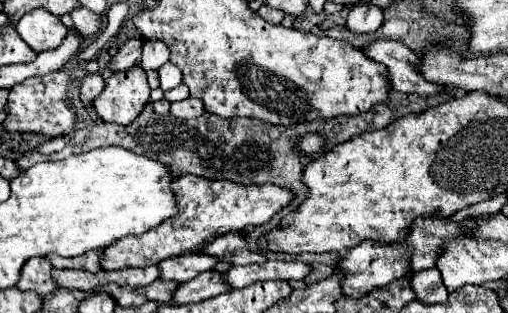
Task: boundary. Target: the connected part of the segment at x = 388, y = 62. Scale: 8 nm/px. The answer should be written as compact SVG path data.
M391 39L373 41L369 47L365 47L365 55L387 67L389 81L395 91L413 93L419 97L431 97L445 91L443 85L425 81L425 77L417 69L421 55L407 49L399 41Z

